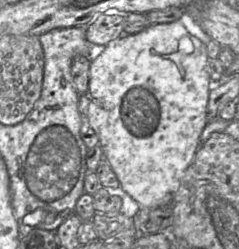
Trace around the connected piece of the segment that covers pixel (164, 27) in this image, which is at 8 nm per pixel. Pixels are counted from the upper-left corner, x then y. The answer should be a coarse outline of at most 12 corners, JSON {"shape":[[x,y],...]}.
{"shape":[[150,24],[90,62],[89,124],[141,208],[198,150],[206,45]]}

